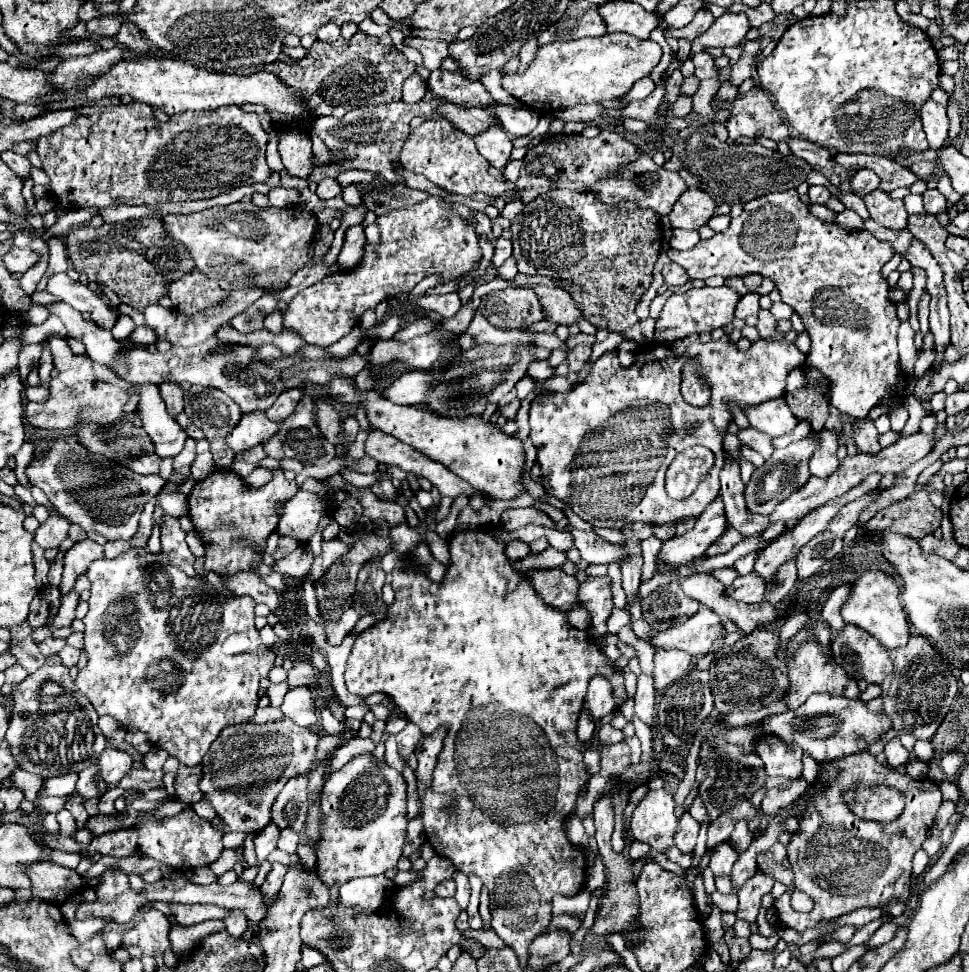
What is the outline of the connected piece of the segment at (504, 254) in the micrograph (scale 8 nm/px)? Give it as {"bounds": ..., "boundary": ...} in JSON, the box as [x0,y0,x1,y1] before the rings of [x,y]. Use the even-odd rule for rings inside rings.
{"bounds":[492,238,512,268],"boundary":[[[498,238],[496,250],[494,250],[494,258],[492,258],[492,266],[500,268],[510,256],[512,256],[512,242],[504,240],[504,238]]]}

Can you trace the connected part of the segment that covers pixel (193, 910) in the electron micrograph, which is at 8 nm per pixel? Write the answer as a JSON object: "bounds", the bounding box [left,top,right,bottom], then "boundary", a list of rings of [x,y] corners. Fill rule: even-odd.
{"bounds":[172,904,228,926],"boundary":[[[198,904],[198,906],[172,906],[174,910],[174,918],[182,924],[182,926],[192,926],[210,918],[218,918],[222,920],[228,910],[220,908],[220,906],[212,906],[212,904]]]}

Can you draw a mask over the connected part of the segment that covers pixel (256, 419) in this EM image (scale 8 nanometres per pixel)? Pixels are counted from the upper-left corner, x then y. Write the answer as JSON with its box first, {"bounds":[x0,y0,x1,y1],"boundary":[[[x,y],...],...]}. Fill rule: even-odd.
{"bounds":[228,412,282,452],"boundary":[[[266,412],[244,414],[240,424],[230,432],[228,446],[234,452],[244,452],[252,446],[268,442],[276,434],[276,430],[280,430],[280,428],[282,428],[282,422],[268,420]]]}

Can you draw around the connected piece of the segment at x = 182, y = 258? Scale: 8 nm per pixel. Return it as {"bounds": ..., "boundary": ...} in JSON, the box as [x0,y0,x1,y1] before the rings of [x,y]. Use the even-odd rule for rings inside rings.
{"bounds":[66,216,196,310],"boundary":[[[154,216],[102,224],[100,228],[90,224],[78,226],[66,236],[66,246],[68,256],[80,274],[84,274],[90,282],[108,286],[118,294],[120,302],[136,310],[144,310],[148,304],[158,304],[160,298],[168,296],[166,286],[172,280],[196,268],[184,244],[172,244],[172,240],[164,236],[162,220]]]}

